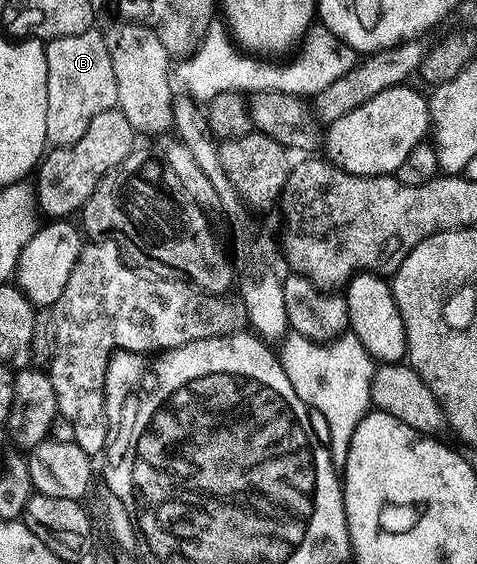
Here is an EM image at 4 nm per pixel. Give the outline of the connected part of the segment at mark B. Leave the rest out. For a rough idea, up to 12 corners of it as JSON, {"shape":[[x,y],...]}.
{"shape":[[101,30],[49,40],[51,148],[118,106]]}

